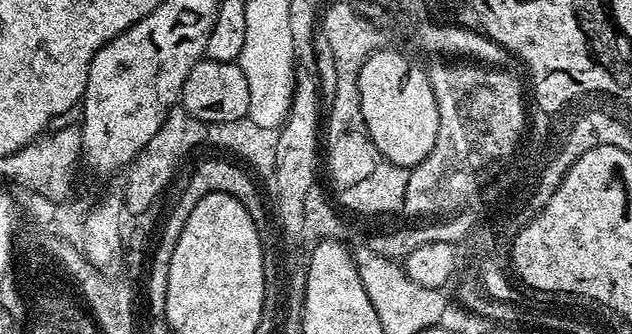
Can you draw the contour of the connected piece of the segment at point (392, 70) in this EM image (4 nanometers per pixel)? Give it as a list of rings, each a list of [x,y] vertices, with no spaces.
[[[376,50],[370,55],[359,72],[359,96],[363,104],[363,120],[375,148],[379,148],[379,152],[383,152],[383,156],[387,156],[387,160],[391,160],[396,166],[412,168],[419,166],[431,152],[431,148],[435,148],[435,140],[439,136],[439,103],[435,100],[428,73],[424,69],[412,70],[399,50]]]

